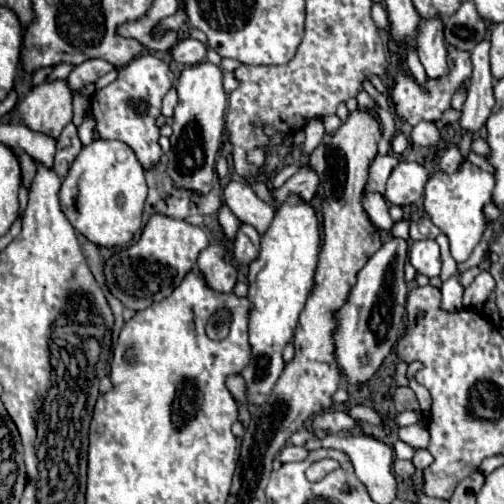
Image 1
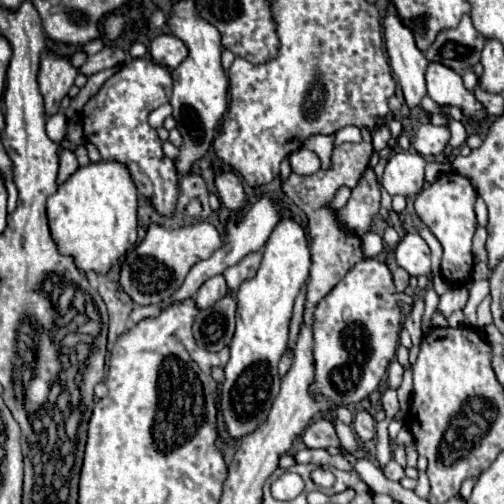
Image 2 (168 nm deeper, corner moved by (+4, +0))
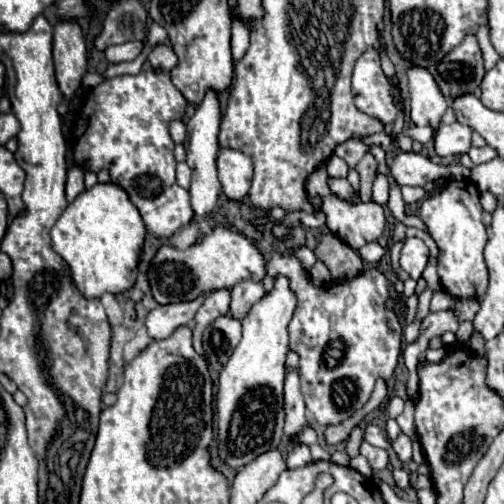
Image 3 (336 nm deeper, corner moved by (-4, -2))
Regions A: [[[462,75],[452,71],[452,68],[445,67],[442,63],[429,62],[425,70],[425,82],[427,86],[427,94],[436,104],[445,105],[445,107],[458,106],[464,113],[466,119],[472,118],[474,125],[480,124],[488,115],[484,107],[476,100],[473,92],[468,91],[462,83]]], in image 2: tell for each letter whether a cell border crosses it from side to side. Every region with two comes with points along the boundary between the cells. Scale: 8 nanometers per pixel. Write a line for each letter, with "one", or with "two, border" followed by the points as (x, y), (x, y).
A: one

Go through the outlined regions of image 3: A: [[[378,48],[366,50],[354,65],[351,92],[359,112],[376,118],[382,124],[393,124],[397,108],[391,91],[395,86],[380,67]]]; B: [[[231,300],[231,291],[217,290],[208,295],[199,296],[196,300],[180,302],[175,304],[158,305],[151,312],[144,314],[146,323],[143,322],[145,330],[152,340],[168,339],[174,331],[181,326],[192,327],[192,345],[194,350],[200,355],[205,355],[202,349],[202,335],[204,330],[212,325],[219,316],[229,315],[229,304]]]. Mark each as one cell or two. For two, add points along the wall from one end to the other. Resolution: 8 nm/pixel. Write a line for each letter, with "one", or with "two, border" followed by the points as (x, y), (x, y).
A: one
B: two, border (205, 295), (195, 311), (192, 326)

